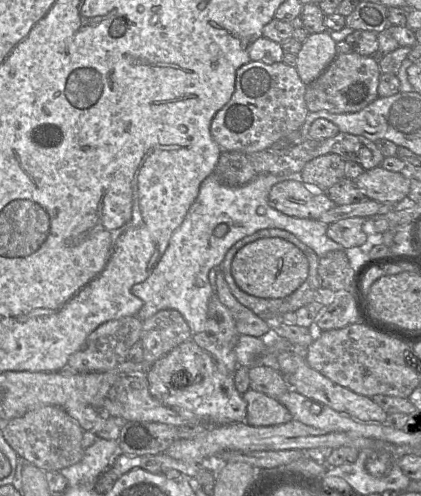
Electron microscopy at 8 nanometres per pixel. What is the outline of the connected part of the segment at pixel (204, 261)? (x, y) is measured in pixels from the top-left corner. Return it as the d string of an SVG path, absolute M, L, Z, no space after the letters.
M212 173L200 185L199 193L190 206L182 224L172 234L167 249L161 256L159 262L149 277L132 287L132 293L143 301L143 306L137 316L144 321L160 310L174 309L181 313L187 322L191 337L204 330L208 302L214 295L210 285L208 274L214 267L219 267L228 250L242 238L249 236L259 230L277 228L294 234L301 242L309 246L319 257L333 250L344 250L343 246L333 241L327 235L328 225L315 219L304 219L287 216L274 209L269 203L269 192L278 182L293 178L300 179L297 175L259 175L250 182L238 186L228 187L221 184Z

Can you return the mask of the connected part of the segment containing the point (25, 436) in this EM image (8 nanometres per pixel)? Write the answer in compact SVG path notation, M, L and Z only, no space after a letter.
M41 406L12 419L1 433L18 456L47 471L60 471L78 463L84 455L82 440L85 430L62 407Z

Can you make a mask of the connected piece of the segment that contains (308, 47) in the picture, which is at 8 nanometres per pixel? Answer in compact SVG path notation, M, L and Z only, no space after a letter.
M330 32L308 35L302 43L301 50L296 55L296 70L301 80L306 84L314 81L333 61L336 55L336 42Z

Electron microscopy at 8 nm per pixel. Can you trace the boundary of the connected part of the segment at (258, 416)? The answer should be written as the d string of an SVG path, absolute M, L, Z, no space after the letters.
M250 388L242 396L247 403L246 423L251 426L279 425L293 419L285 406L265 393Z

